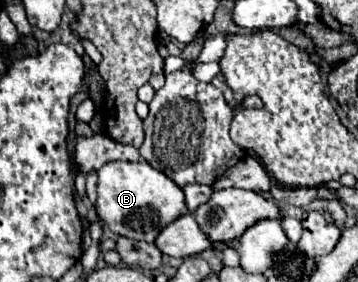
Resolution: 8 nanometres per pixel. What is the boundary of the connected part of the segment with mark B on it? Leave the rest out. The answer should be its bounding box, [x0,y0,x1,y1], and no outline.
[94,160,188,242]

